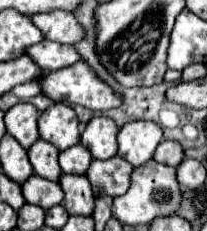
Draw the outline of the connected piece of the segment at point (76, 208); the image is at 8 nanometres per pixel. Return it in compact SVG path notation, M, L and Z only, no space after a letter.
M61 175L59 185L65 193L61 205L65 207L65 211L69 215L91 215L93 213L93 193L91 193L91 185L89 179L85 175L77 177L77 175Z

